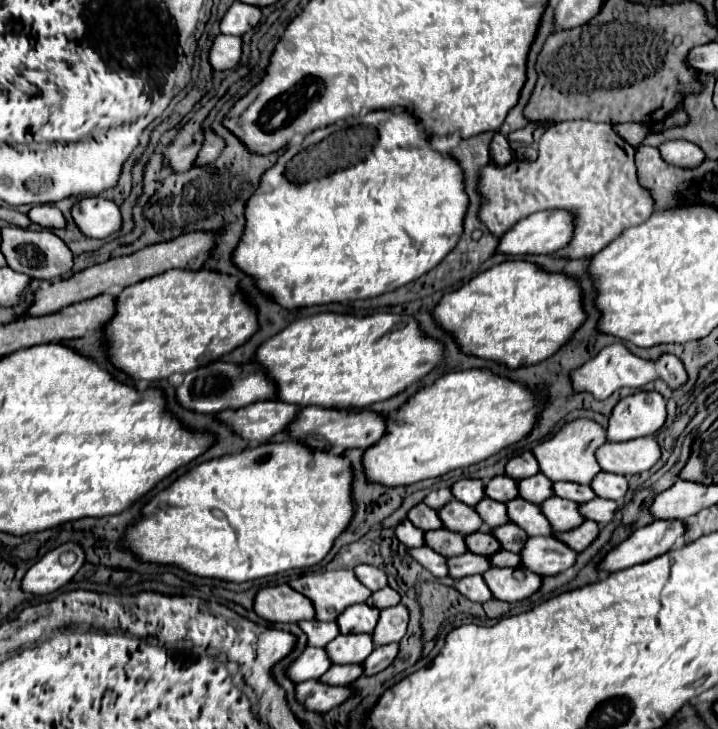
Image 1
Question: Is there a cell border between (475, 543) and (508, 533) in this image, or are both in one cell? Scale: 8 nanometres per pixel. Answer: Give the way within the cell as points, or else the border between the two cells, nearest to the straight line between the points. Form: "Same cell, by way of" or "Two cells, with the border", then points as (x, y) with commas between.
Two cells, with the border (485, 529), (487, 532), (489, 532), (489, 534), (492, 534), (499, 541), (500, 549)

